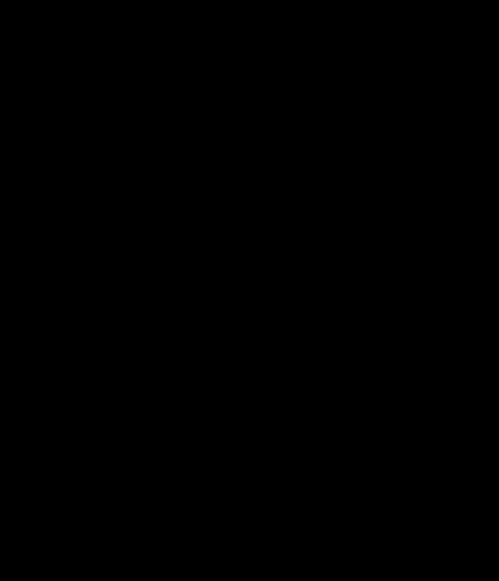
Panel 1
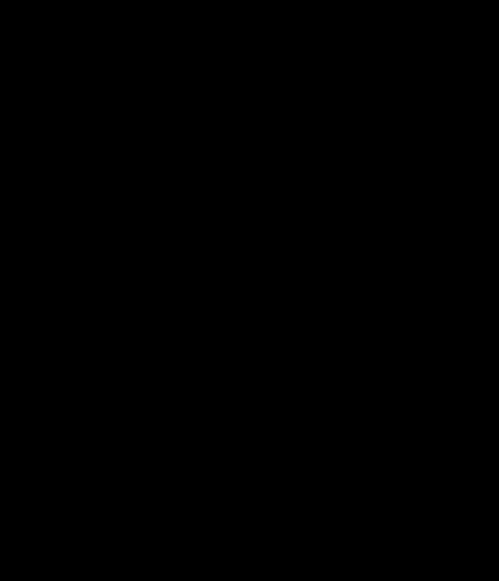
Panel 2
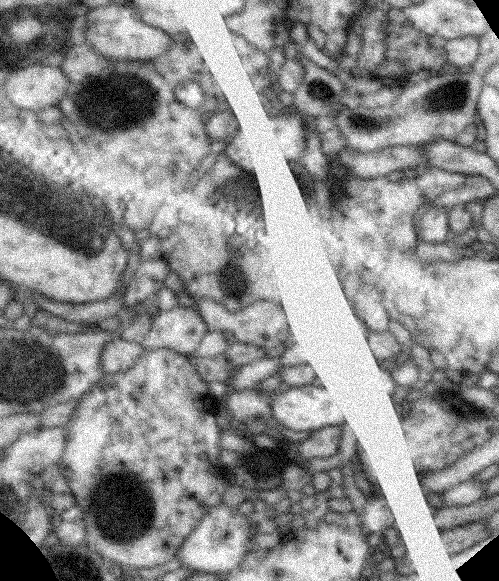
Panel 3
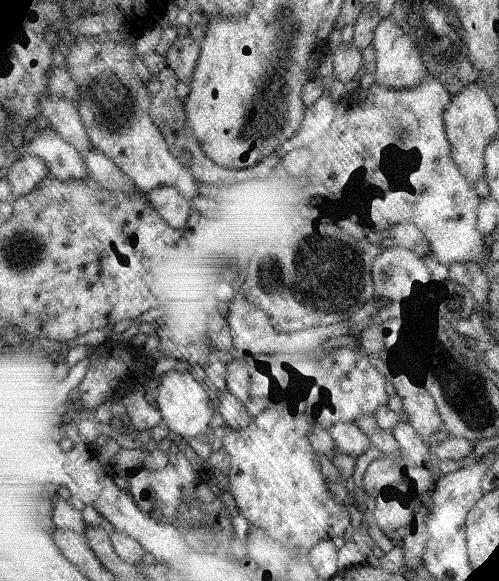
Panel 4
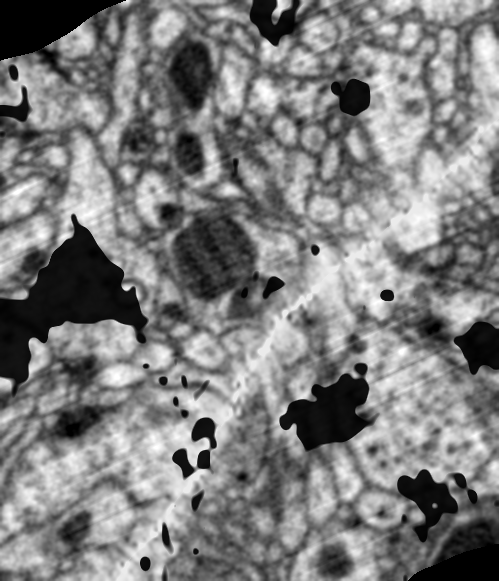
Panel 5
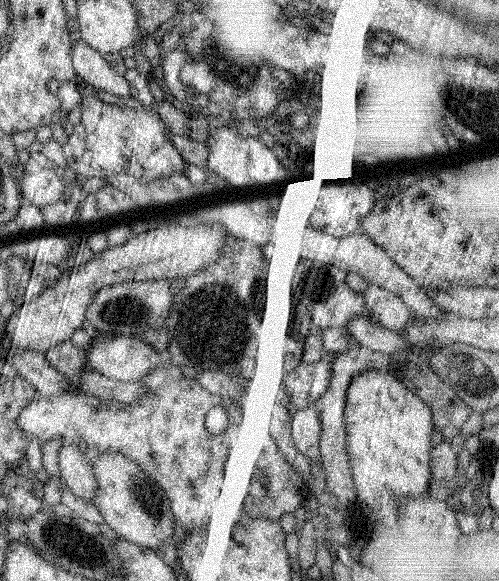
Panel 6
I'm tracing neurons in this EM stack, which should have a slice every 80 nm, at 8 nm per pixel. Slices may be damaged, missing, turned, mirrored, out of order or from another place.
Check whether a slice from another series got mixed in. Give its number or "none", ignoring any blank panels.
none

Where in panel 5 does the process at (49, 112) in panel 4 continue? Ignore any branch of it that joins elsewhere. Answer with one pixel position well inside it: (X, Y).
(321, 498)

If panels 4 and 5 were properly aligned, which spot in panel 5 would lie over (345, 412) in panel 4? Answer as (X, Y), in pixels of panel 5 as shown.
(291, 136)

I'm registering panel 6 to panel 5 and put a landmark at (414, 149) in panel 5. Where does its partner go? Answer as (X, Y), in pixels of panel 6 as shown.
(178, 137)

